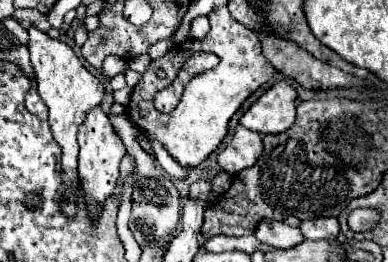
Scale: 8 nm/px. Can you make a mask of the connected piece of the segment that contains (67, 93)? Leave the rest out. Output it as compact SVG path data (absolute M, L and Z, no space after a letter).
M37 26L29 28L27 46L31 52L31 64L35 70L37 90L49 108L49 124L51 124L53 138L63 148L61 164L63 164L63 172L65 172L65 184L73 184L77 178L77 154L79 154L77 126L83 122L85 112L103 100L105 86L99 78L95 78L95 74L89 72L89 68L73 52L73 48L69 44L47 36L47 32L39 30Z

